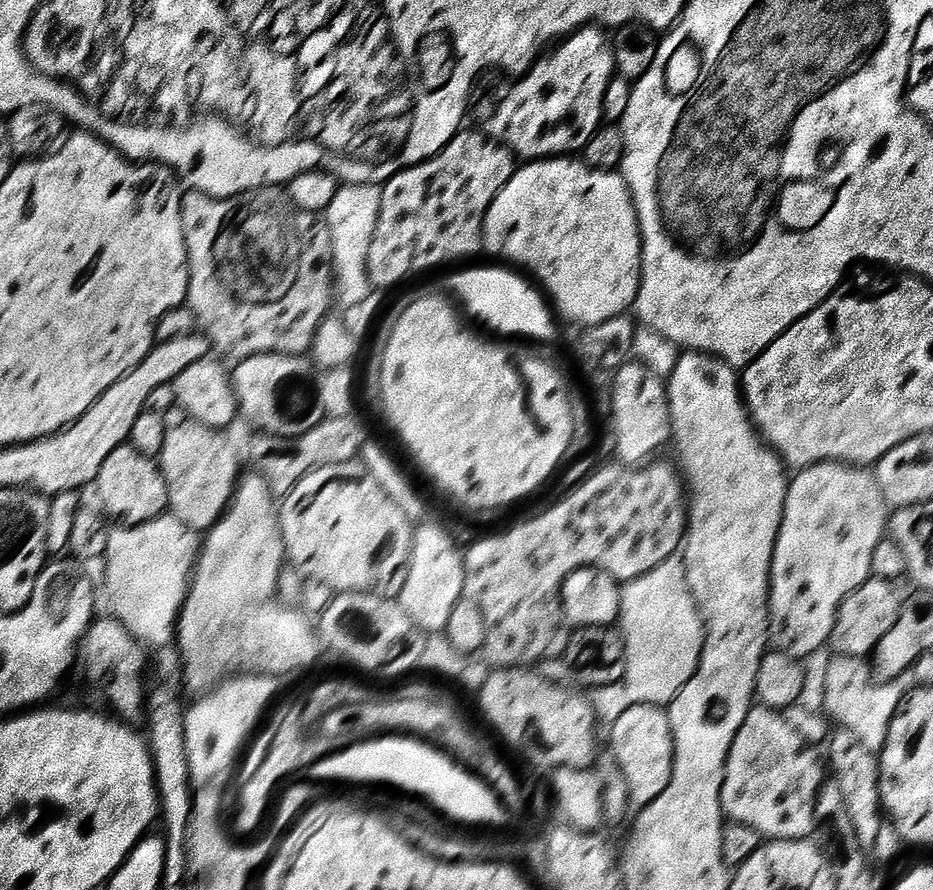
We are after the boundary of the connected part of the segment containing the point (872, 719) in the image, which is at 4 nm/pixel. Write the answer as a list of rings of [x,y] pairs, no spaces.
[[[833,655],[831,659],[824,672],[823,711],[839,727],[850,730],[850,734],[855,734],[871,752],[878,754],[884,749],[890,722],[902,703],[901,685],[879,679],[865,657]]]

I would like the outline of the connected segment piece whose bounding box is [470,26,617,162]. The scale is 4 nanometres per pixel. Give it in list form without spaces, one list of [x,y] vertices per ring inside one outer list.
[[[589,26],[559,41],[551,51],[537,59],[525,76],[513,79],[509,88],[498,89],[492,100],[477,95],[471,101],[470,116],[476,119],[475,127],[479,131],[493,136],[517,157],[525,156],[525,161],[564,158],[583,150],[586,142],[590,142],[590,138],[594,138],[594,134],[605,123],[606,90],[616,75],[616,59],[609,33],[603,27]]]

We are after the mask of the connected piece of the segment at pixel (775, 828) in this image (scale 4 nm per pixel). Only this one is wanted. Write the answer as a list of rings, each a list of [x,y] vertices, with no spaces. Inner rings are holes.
[[[754,706],[750,710],[750,714],[746,714],[746,722],[742,722],[742,730],[738,730],[738,734],[734,738],[734,746],[730,746],[730,754],[726,762],[726,770],[724,771],[724,781],[722,782],[722,810],[725,817],[731,823],[741,824],[742,826],[750,826],[750,830],[758,830],[758,834],[765,840],[807,840],[815,833],[816,830],[816,799],[820,793],[820,788],[826,783],[826,766],[820,762],[820,756],[815,747],[806,742],[806,738],[802,738],[802,734],[797,734],[791,728],[786,718],[775,708],[766,708],[763,706]]]

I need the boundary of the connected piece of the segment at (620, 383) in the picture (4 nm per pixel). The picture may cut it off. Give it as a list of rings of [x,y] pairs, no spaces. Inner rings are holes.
[[[629,362],[615,369],[616,381],[612,384],[612,420],[616,423],[616,452],[619,463],[629,466],[643,466],[653,459],[672,440],[672,419],[668,405],[668,389],[659,376],[650,374],[646,366]]]

